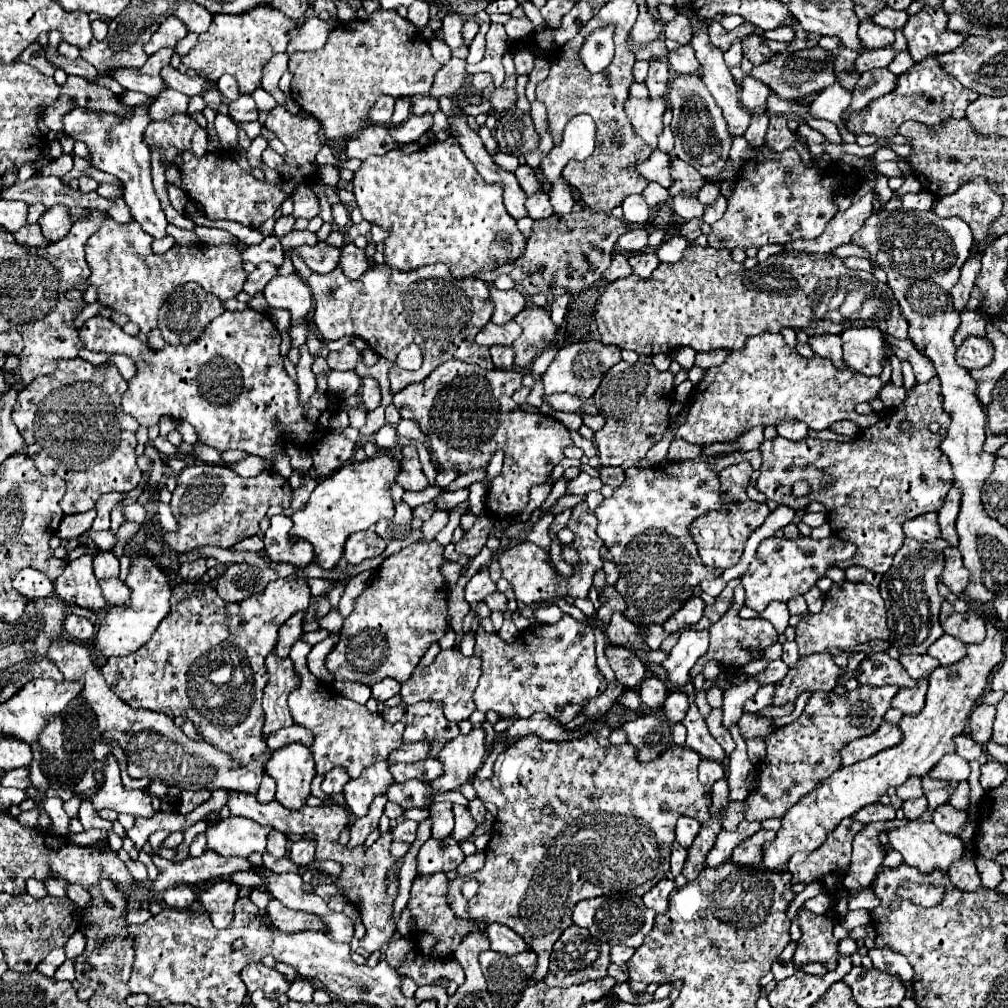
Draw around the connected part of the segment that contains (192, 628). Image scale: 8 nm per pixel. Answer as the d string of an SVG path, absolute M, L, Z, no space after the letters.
M294 576L274 580L264 592L242 602L224 602L210 584L182 582L174 586L170 596L170 614L160 622L152 638L136 652L124 658L108 658L102 666L108 686L132 708L144 708L168 714L172 718L186 716L196 726L196 732L218 750L230 754L236 762L250 762L266 750L262 736L264 712L260 706L262 690L268 682L264 666L266 656L274 650L278 628L296 612L308 610L310 592L298 592L290 586Z

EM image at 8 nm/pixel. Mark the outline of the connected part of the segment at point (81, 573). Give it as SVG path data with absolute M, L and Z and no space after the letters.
M82 556L78 560L72 560L56 578L54 588L64 602L98 612L106 606L106 602L100 594L96 576L92 574L92 558L94 556Z

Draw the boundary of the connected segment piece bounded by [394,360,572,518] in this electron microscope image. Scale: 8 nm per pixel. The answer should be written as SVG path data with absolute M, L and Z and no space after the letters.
M446 360L426 380L418 382L418 384L410 384L404 390L394 394L394 406L398 408L400 416L408 418L408 420L416 420L420 424L420 428L424 430L424 434L428 436L432 450L438 456L436 468L444 470L444 468L456 466L456 468L460 468L460 474L464 474L472 468L486 468L486 464L490 462L490 458L496 450L506 452L504 468L502 468L500 476L490 482L490 490L486 492L486 510L488 510L486 514L490 518L492 516L494 518L516 518L528 504L530 488L536 484L544 484L546 478L550 476L552 468L564 458L562 450L566 446L572 446L570 432L564 424L560 424L558 420L554 420L550 416L526 412L512 400L512 394L520 384L516 380L514 384L508 386L508 372L514 372L514 370L494 368L488 372L476 364L466 364L460 360Z

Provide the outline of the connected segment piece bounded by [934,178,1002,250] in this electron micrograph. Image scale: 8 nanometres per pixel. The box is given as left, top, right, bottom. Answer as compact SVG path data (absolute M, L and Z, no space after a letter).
M976 178L976 182L964 184L956 194L948 198L938 198L938 206L934 210L940 218L958 216L962 218L974 234L974 246L984 248L990 238L988 226L1002 212L1002 198L990 188L988 182Z

